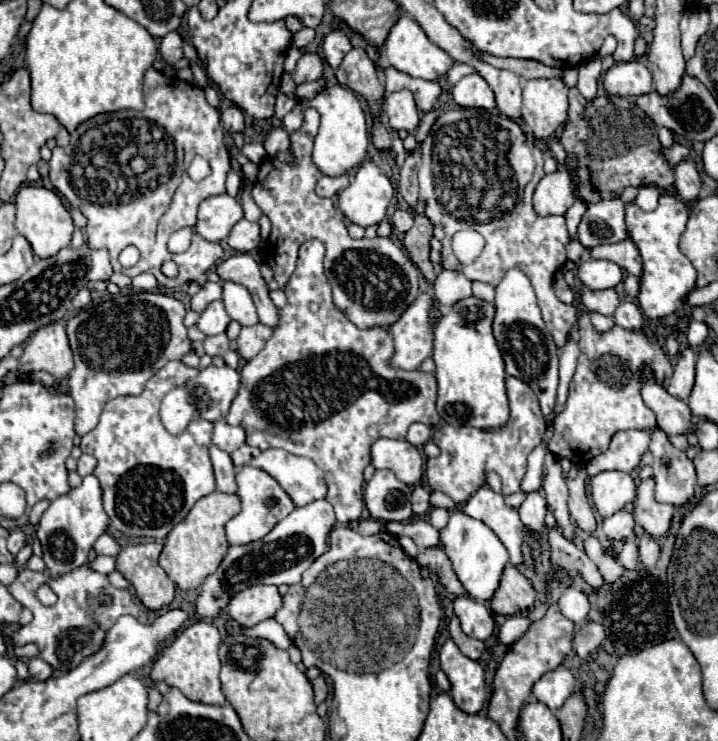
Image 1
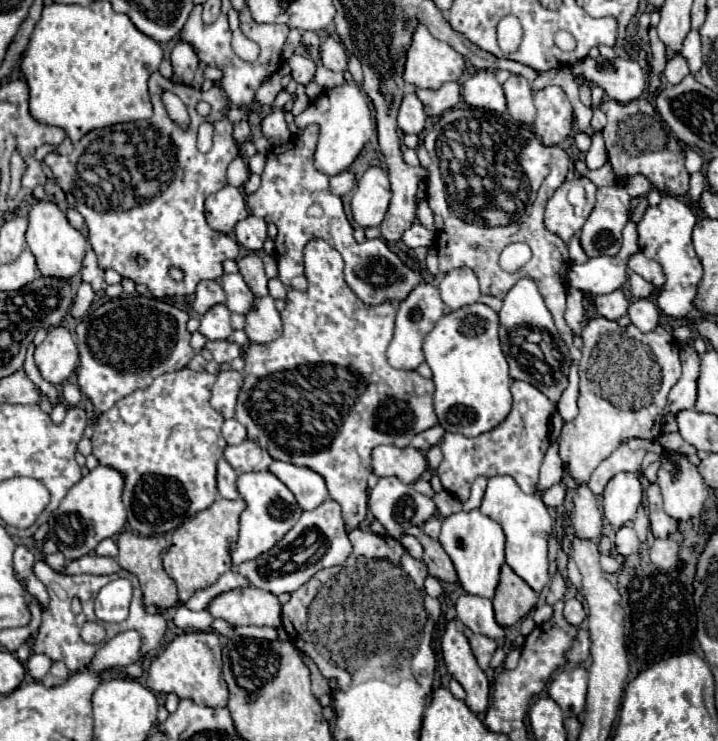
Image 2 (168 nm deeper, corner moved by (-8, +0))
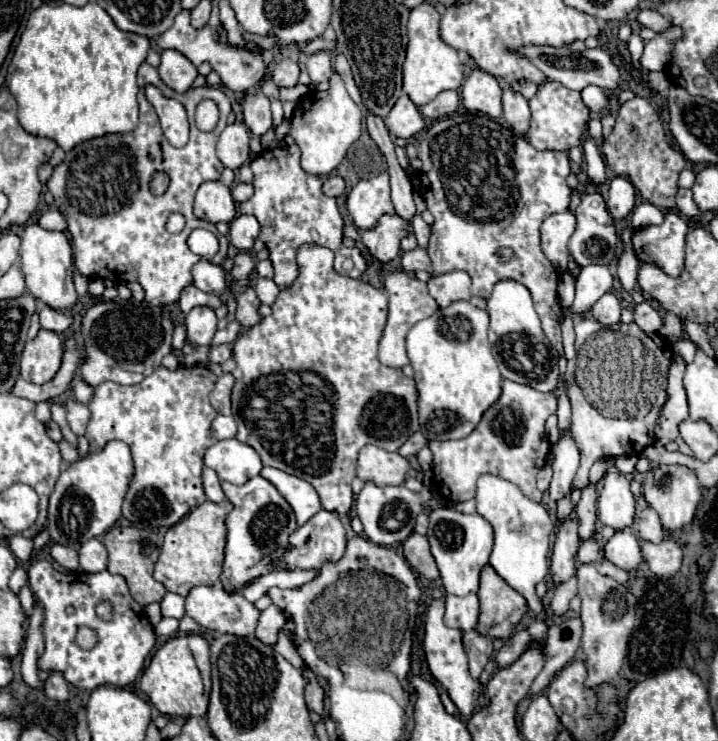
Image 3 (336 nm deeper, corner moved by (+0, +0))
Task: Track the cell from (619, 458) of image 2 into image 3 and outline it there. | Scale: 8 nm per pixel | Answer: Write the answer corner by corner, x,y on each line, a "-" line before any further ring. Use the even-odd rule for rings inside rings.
588,483
582,489
582,499
576,505
576,515
580,521
580,539
588,539
594,535
596,521
596,485

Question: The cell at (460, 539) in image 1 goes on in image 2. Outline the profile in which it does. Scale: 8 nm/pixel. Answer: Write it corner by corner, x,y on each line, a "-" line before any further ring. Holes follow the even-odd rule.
478,509
474,511
458,511
442,521
440,545
452,559
456,567
456,575
460,575
460,585
466,593
480,597
494,597
500,567
504,565
504,531
502,527
482,515

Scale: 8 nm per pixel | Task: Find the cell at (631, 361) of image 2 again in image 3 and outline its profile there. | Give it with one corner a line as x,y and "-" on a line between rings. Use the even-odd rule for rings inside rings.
594,319
576,321
576,369
574,383
576,387
568,387
570,403
572,403
572,437
580,451
580,467
574,477
574,487
588,485
590,467
602,457
618,457
618,455
638,455
644,447
654,443
654,425
658,421
660,409
666,401
666,373
670,367
672,351
658,333
646,335
636,323
624,325
600,325

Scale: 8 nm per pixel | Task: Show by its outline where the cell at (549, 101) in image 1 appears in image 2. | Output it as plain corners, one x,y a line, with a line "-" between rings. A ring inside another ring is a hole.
546,87
534,95
538,117
534,121
534,133
542,139
542,145
562,143
574,123
572,103
560,87

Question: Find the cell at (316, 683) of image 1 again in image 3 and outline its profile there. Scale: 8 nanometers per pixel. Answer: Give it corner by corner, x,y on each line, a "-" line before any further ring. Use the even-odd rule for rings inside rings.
304,667
302,669
302,675
306,677
306,679
310,679
308,683
306,683
306,705
308,705
308,709
310,711
316,711
316,713
324,713
324,691
322,691
322,687
320,687
320,683
316,681
316,675
308,669
308,667

